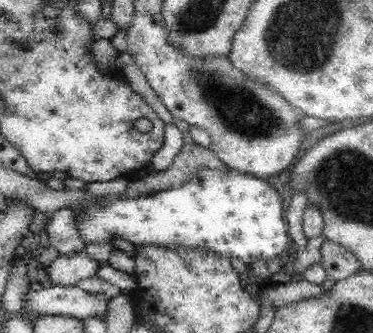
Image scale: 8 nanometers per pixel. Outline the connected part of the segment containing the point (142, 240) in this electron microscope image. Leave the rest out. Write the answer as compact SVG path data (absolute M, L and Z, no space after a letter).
M231 170L230 175L222 175L216 171L201 171L197 173L189 184L180 188L166 189L150 194L150 196L128 197L126 188L129 184L123 178L109 182L86 183L83 191L91 201L82 203L74 210L75 231L83 245L105 244L111 250L121 250L116 247L116 238L132 244L134 248L155 246L165 250L189 250L190 252L209 252L221 256L226 260L240 260L249 267L256 262L266 263L285 253L288 243L288 227L284 218L285 206L281 198L272 190L268 182L262 179L244 175Z

